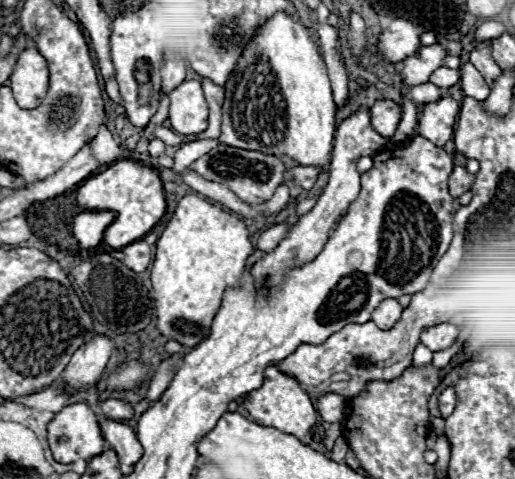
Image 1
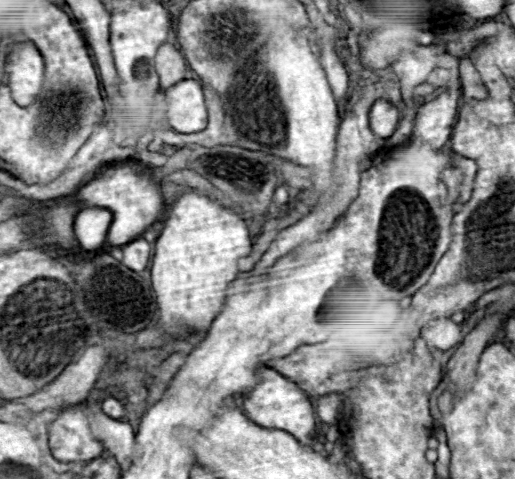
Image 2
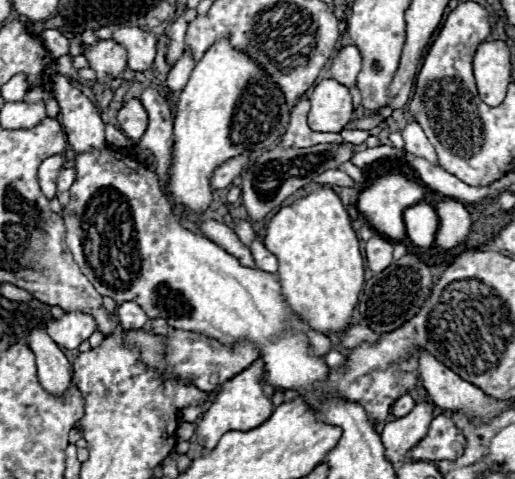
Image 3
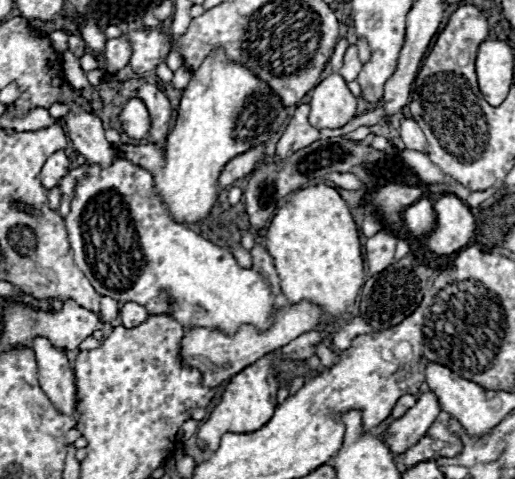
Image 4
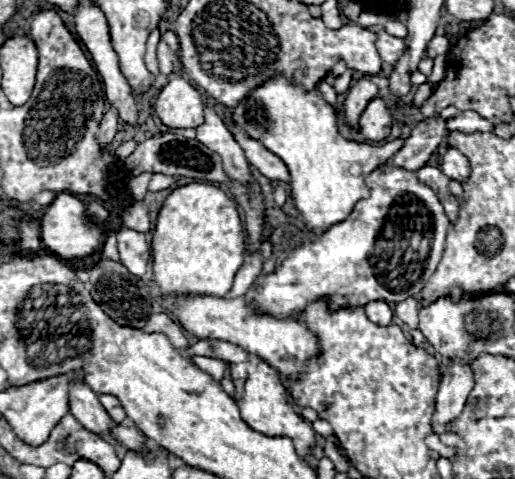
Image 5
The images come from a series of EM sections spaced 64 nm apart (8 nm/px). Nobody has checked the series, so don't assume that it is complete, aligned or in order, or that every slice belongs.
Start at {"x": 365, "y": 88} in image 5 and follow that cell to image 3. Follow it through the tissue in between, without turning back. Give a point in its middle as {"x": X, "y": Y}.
{"x": 158, "y": 139}

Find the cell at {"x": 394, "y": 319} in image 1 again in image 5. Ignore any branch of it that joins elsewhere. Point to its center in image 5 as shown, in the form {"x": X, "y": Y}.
{"x": 378, "y": 312}

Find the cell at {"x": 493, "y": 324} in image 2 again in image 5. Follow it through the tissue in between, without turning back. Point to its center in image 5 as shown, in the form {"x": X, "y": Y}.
{"x": 457, "y": 379}

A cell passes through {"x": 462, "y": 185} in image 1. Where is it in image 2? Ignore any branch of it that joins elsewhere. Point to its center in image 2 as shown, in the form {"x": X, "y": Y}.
{"x": 453, "y": 180}

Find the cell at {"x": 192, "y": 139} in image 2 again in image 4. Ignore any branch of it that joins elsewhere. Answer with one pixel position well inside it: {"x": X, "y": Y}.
{"x": 298, "y": 134}

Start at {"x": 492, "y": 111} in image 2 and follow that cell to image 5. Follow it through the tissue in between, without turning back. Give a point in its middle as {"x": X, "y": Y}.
{"x": 469, "y": 122}

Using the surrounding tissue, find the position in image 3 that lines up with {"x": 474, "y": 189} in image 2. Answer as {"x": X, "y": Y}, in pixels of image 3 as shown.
{"x": 40, "y": 189}

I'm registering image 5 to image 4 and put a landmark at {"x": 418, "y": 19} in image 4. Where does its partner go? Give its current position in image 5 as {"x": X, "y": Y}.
{"x": 96, "y": 19}

